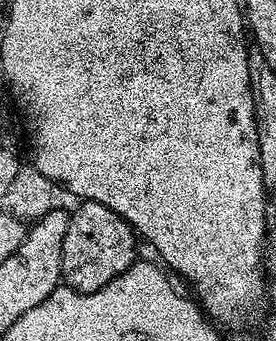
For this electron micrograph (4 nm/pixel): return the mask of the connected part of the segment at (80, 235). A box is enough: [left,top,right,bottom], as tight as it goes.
[61,201,137,294]

